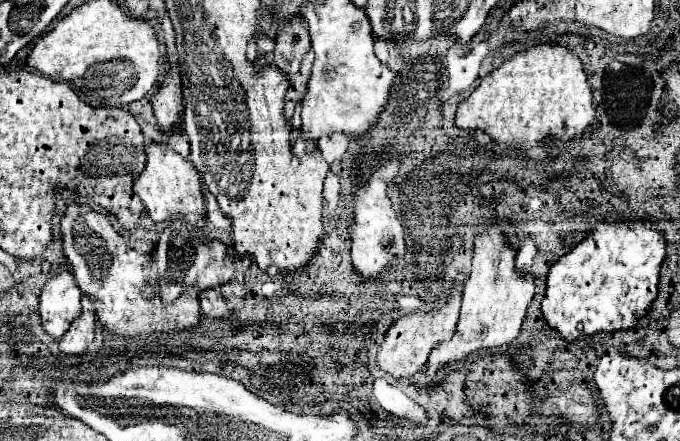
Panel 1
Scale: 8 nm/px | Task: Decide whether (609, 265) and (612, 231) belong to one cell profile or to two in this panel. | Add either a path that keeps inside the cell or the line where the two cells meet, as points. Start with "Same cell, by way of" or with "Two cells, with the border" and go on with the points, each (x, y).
Same cell, by way of (608, 265), (602, 244)

